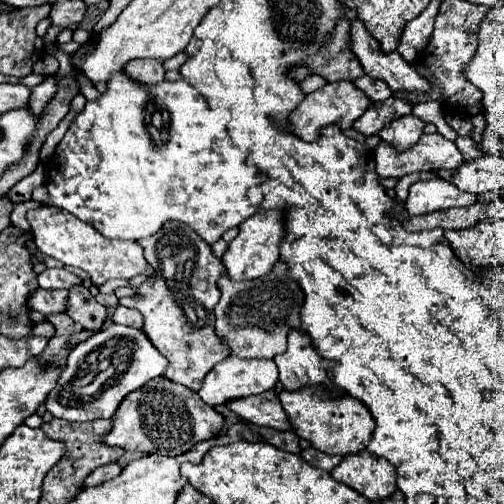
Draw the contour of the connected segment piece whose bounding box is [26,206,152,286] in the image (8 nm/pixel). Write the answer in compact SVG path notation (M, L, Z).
M40 206L36 210L30 210L26 214L26 220L30 222L32 234L34 234L34 242L38 246L38 250L50 258L60 260L66 266L74 266L74 268L82 268L84 272L88 272L90 282L94 286L104 284L110 278L122 278L122 280L130 280L138 274L152 274L152 268L148 266L142 246L138 242L124 242L124 240L108 240L102 234L98 234L92 226L80 222L76 216L72 216L66 210L60 208L46 208Z

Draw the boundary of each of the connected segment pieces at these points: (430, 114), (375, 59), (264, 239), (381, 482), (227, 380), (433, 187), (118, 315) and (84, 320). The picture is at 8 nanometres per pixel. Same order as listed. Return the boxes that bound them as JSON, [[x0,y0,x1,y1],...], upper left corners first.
[[412,101,458,141],[350,18,428,94],[222,210,286,280],[330,450,396,500],[198,356,278,408],[404,178,476,214],[112,306,142,328],[66,284,106,328]]

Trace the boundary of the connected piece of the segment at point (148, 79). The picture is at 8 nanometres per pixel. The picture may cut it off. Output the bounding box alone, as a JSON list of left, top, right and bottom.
[124,58,164,86]

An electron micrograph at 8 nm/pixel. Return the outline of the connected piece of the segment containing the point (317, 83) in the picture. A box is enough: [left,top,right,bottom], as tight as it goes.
[300,75,327,94]

